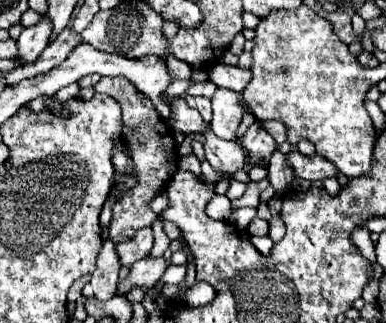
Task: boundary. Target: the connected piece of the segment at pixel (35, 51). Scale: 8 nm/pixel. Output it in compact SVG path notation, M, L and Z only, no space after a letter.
M41 21L37 23L35 27L29 27L29 29L23 29L19 39L17 39L17 59L27 65L27 63L33 63L41 53L43 49L47 47L47 37L51 35L51 21Z

